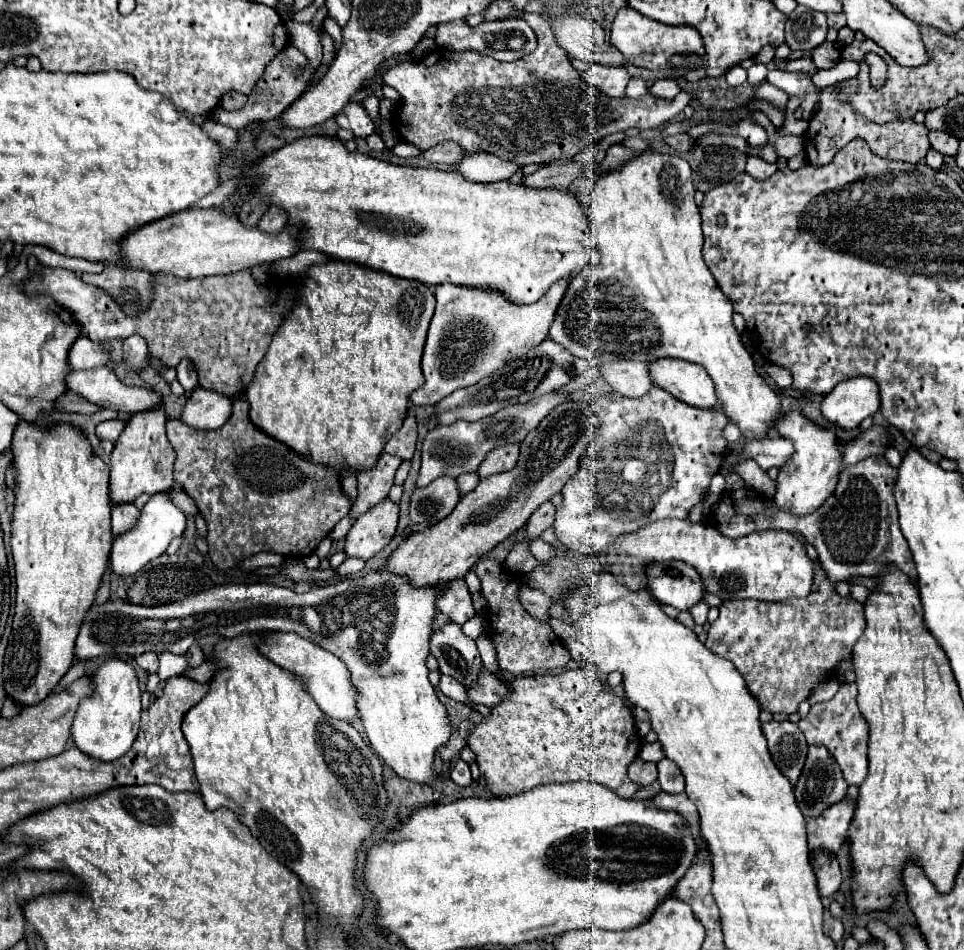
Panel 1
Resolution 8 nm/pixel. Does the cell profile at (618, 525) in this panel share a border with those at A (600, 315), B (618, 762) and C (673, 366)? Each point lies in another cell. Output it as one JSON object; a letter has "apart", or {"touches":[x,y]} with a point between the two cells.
{"A":{"touches":[723,414]},"B":"apart","C":{"touches":[682,400]}}

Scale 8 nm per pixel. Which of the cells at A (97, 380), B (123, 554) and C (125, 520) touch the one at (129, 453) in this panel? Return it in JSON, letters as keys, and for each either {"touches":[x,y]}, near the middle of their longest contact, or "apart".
{"A":{"touches":[146,409]},"B":{"touches":[159,493]},"C":{"touches":[120,503]}}

